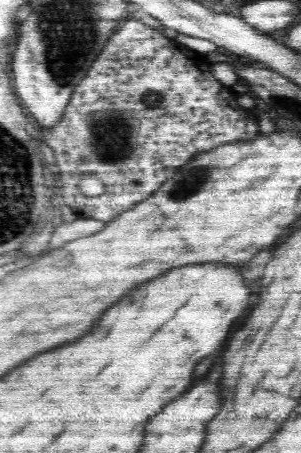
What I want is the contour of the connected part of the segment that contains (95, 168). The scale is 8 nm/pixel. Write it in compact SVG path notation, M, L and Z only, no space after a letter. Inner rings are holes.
M131 19L115 31L90 65L86 77L76 85L60 119L52 127L42 127L45 135L43 143L55 151L55 159L59 161L59 183L63 183L61 191L65 205L83 217L112 220L155 193L163 181L174 177L173 173L177 173L198 153L257 137L260 131L254 111L250 112L237 104L239 95L213 77L212 65L205 54L193 52L184 46L177 47L173 39L163 36L153 27L143 25L140 20ZM147 94L159 94L159 103L155 107L144 102ZM82 174L98 175L107 185L107 191L92 198L79 195L79 191L75 191L75 175L81 177Z

